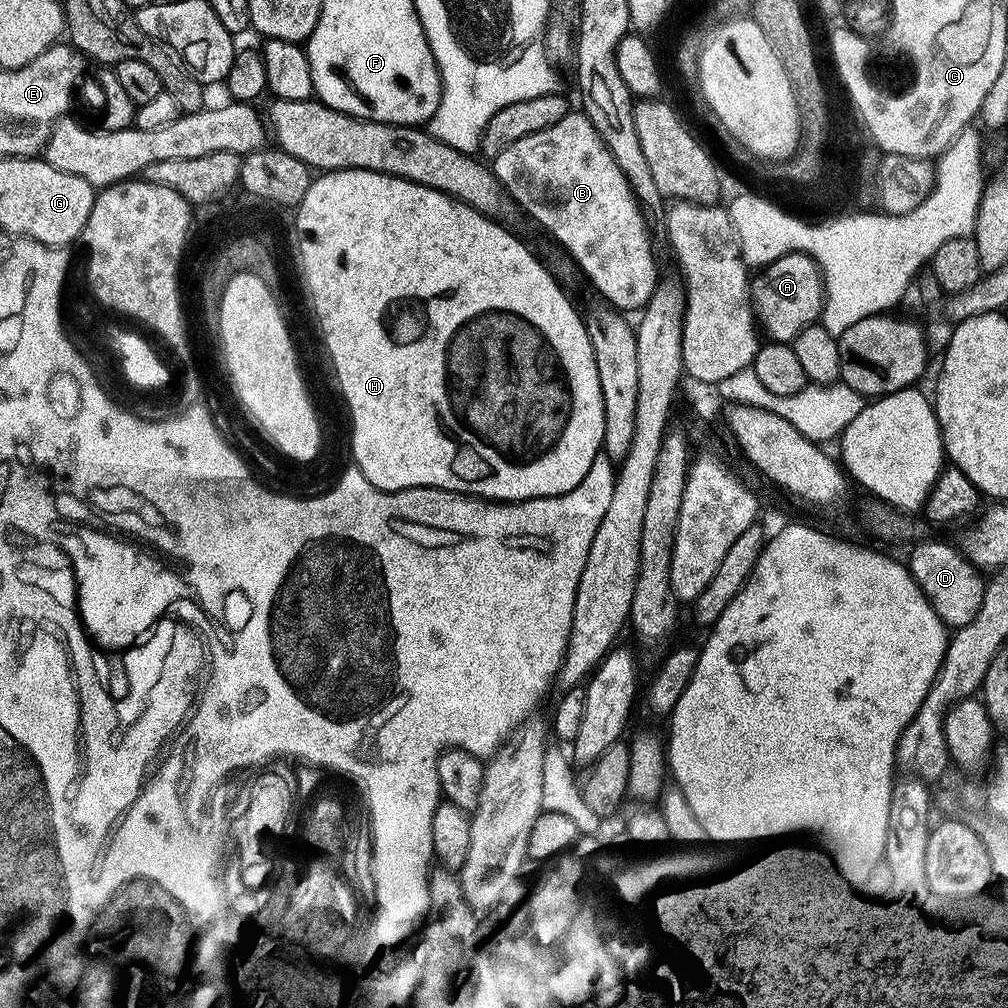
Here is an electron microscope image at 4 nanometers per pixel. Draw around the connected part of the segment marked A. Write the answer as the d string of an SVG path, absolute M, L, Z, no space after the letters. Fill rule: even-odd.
M791 252L751 277L752 311L769 341L791 344L803 328L817 323L824 310L824 277L816 259L807 252ZM768 335L768 336L766 336Z

